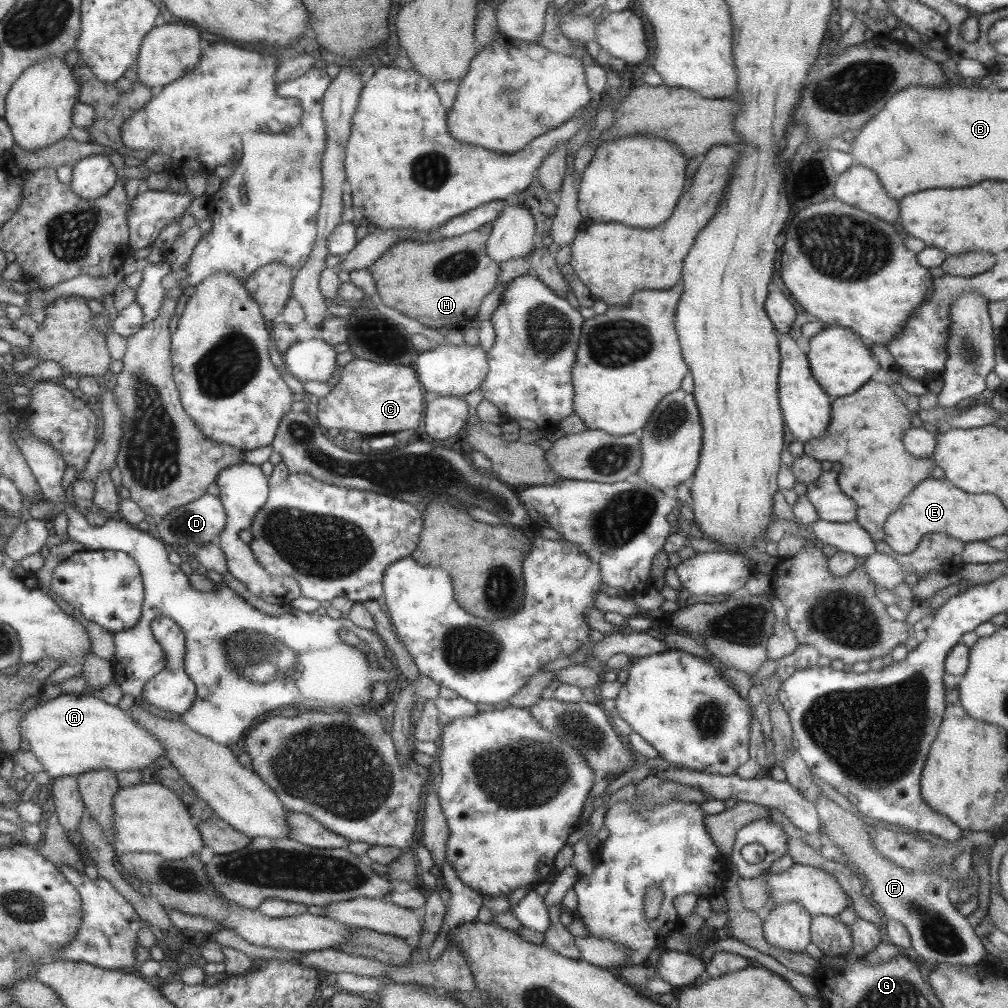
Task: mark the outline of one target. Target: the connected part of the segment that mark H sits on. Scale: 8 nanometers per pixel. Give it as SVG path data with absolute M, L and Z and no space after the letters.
M486 222L478 230L440 241L398 241L367 268L374 277L377 297L386 306L395 308L430 329L444 330L471 323L484 297L496 286L501 270L501 264L486 253L486 242L492 228L493 222Z

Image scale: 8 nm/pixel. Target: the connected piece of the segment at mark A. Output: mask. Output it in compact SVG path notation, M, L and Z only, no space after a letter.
M85 692L79 694L61 693L58 697L50 699L44 704L28 710L20 720L20 736L24 736L30 744L30 750L43 764L44 771L51 779L62 776L82 774L88 770L100 770L100 768L114 770L139 770L143 772L150 764L154 764L158 758L165 760L166 753L160 741L156 741L152 734L144 727L140 727L138 721L134 721L130 710L123 710L118 705L106 703L100 695L88 695Z

